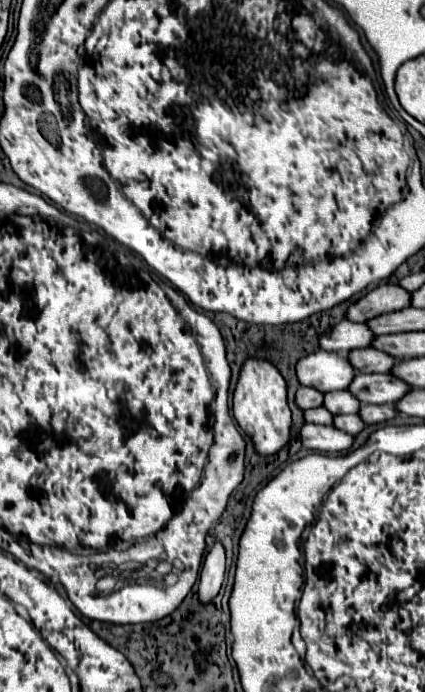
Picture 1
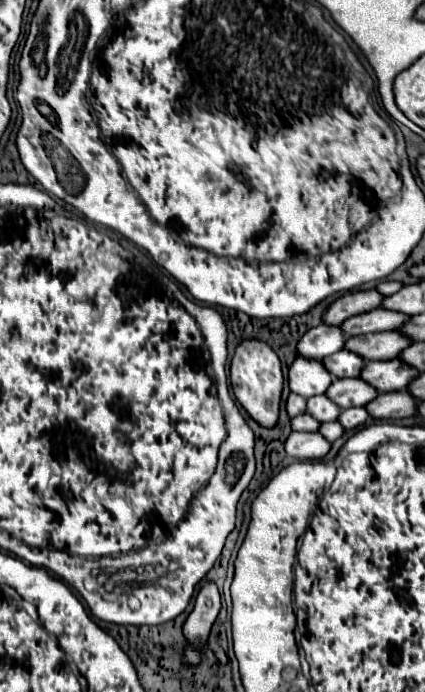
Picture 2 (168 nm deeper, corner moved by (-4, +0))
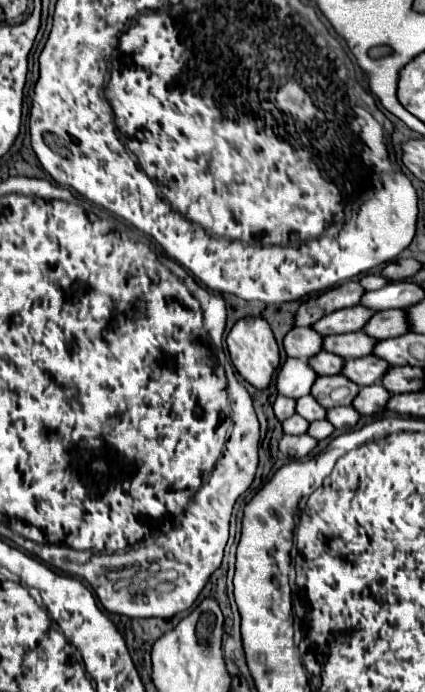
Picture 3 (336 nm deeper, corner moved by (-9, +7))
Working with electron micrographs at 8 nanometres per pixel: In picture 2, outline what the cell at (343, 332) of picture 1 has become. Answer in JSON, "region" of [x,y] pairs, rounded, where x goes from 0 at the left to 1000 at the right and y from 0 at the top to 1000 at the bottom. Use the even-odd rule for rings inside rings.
{"region":[[[746,470],[727,475],[704,493],[699,493],[699,513],[718,519],[746,519],[755,522],[765,513],[784,513],[802,507],[812,496],[812,484],[798,473],[774,470]]]}

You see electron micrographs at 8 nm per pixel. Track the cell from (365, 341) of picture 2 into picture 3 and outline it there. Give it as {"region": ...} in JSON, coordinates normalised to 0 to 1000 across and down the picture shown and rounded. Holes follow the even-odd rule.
{"region":[[[856,477],[847,480],[824,480],[824,483],[791,483],[791,486],[767,486],[762,488],[762,506],[805,514],[809,520],[819,517],[852,517],[880,509],[880,491],[875,486],[861,486]]]}

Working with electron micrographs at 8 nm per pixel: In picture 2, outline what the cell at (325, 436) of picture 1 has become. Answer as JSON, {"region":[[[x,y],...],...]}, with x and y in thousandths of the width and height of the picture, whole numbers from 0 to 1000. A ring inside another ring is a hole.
{"region":[[[685,626],[671,637],[671,655],[699,663],[755,663],[779,649],[779,640],[746,626]]]}

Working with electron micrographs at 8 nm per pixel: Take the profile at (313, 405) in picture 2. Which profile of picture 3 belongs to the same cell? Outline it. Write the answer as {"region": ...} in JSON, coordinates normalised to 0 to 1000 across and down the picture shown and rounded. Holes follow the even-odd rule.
{"region":[[[734,569],[711,572],[711,575],[696,578],[696,595],[701,595],[711,604],[720,604],[725,610],[767,604],[767,590],[753,590],[753,584],[739,578]]]}

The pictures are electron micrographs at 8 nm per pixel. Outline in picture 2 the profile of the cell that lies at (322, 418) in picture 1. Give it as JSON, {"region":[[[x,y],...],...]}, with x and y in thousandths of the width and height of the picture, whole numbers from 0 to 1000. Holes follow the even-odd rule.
{"region":[[[722,597],[699,600],[699,603],[685,605],[685,620],[689,623],[746,623],[746,617],[751,617],[751,611]]]}

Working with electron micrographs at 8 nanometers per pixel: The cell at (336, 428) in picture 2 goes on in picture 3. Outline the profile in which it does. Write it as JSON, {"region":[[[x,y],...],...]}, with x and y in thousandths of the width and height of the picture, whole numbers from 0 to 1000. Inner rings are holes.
{"region":[[[744,607],[744,610],[734,610],[729,618],[725,618],[725,627],[739,630],[744,636],[762,636],[762,633],[772,633],[781,624],[786,624],[786,616],[781,616],[772,607]]]}

